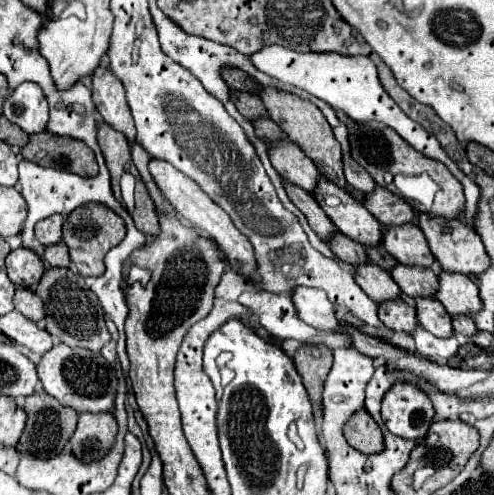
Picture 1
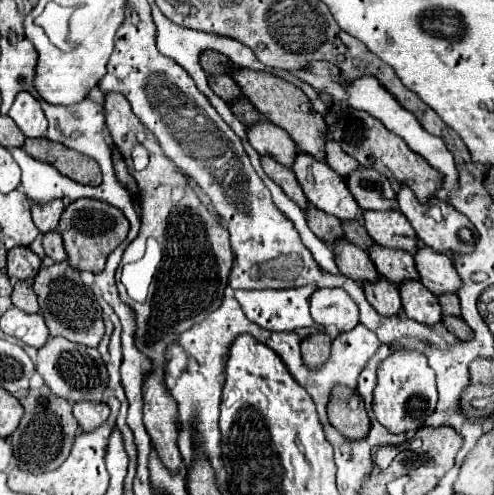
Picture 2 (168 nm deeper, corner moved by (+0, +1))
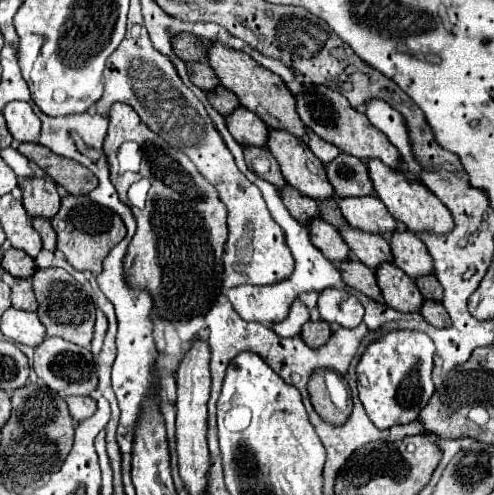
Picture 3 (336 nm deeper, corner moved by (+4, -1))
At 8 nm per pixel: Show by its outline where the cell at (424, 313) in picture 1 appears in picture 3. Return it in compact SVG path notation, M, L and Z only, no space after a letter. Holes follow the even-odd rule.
M383 262L375 270L375 276L387 306L399 312L419 312L423 304L423 296L411 276L403 274L403 270L399 270L395 264L387 264L387 262Z

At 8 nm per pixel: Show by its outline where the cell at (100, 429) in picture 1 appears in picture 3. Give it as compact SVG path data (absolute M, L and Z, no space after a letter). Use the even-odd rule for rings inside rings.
M67 396L65 400L67 400L67 404L69 404L71 416L73 416L77 422L89 418L89 416L95 412L95 408L97 408L97 404L95 404L95 400L93 400L91 396Z

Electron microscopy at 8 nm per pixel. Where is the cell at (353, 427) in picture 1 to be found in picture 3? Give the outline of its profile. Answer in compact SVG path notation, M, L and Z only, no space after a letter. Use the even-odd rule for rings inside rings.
M315 370L315 374L311 374L309 378L309 384L307 384L307 390L309 390L309 398L311 398L311 404L315 408L315 412L329 424L343 424L343 420L347 420L349 416L349 408L345 410L339 410L331 398L329 398L329 392L325 388L325 382L323 382L323 372L321 370Z

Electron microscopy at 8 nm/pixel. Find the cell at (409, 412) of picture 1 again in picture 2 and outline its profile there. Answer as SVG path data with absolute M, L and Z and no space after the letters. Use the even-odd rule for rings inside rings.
M393 352L381 362L377 370L377 388L373 392L373 412L389 432L405 434L419 430L427 416L435 412L435 402L435 372L429 368L427 358L421 352Z

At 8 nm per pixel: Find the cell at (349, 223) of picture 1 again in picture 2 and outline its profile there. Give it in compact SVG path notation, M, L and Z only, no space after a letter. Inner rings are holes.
M301 152L293 164L293 172L307 196L307 200L327 212L337 216L339 220L357 220L359 218L359 204L351 196L345 180L333 172L327 164L313 160L313 156ZM313 176L313 182L307 178Z

